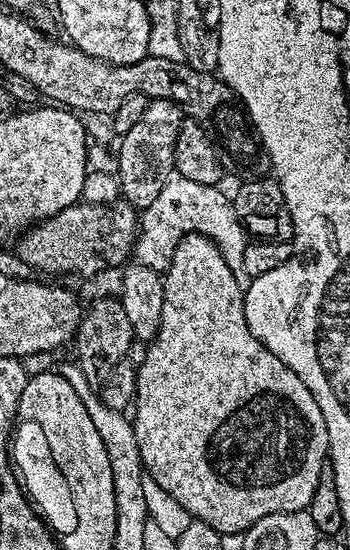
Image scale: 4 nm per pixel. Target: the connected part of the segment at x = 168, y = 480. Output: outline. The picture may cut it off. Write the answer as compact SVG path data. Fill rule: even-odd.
M186 236L180 246L176 246L174 257L170 259L164 272L164 310L160 318L160 330L156 338L149 341L146 357L142 365L137 365L134 402L132 405L132 421L136 443L139 446L140 458L145 475L156 480L180 505L184 506L191 518L212 526L219 534L238 532L244 534L260 518L268 518L268 514L284 514L285 512L305 512L312 502L312 493L316 490L316 482L320 482L320 470L330 455L330 435L324 422L324 414L312 398L312 393L304 382L272 350L268 350L254 337L244 314L244 288L232 278L232 270L228 270L228 262L220 254L220 250L206 236Z

